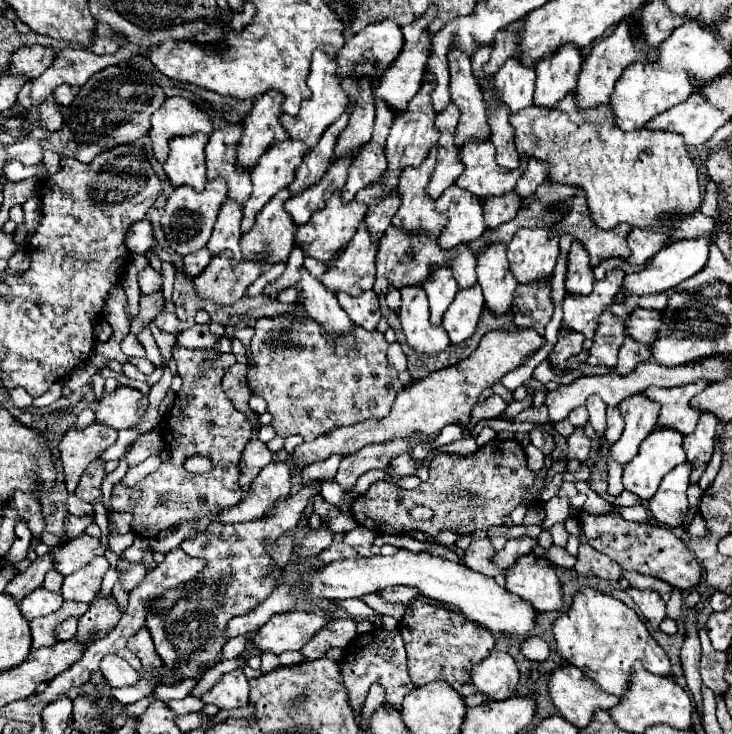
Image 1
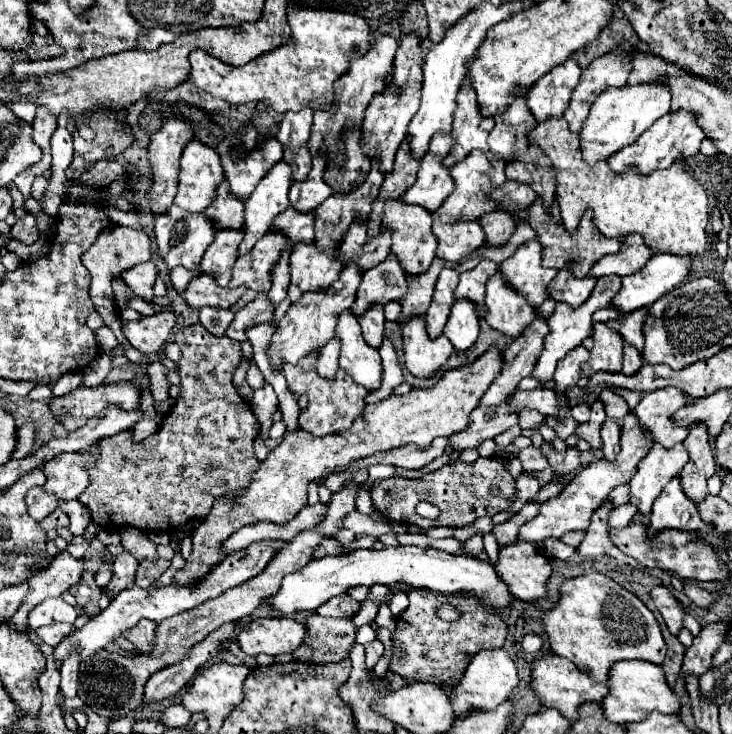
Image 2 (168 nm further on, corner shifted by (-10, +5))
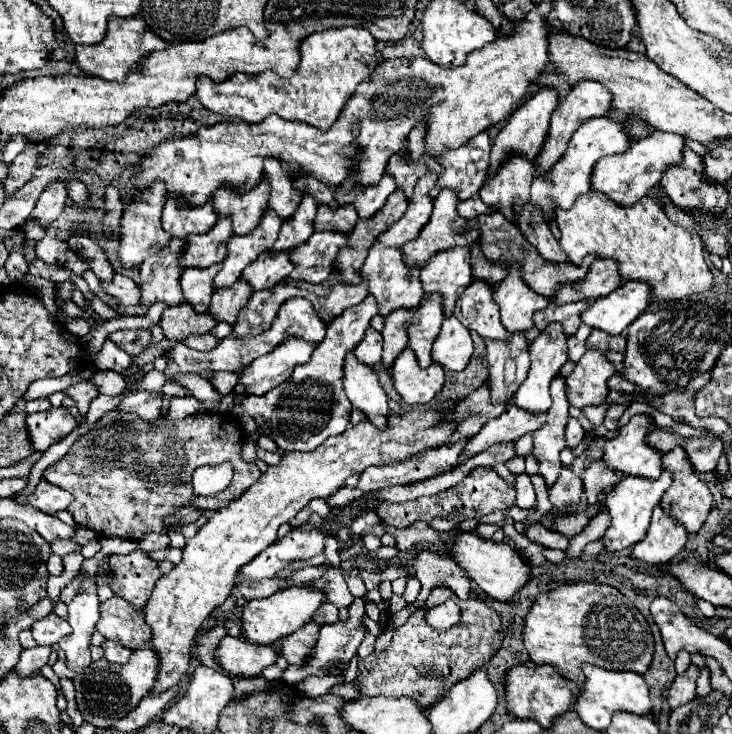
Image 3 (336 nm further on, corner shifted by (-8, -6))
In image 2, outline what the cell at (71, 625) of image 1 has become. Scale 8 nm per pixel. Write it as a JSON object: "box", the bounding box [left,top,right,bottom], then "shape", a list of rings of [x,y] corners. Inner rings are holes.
{"box":[38,622,74,646],"shape":[[[56,622],[56,624],[48,624],[48,626],[42,626],[38,632],[38,636],[50,644],[50,646],[56,646],[64,636],[68,636],[70,632],[74,630],[74,624],[66,624],[66,622]]]}

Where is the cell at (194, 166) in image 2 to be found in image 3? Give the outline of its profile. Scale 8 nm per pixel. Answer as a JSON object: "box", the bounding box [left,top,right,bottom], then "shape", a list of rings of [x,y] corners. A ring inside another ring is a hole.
{"box":[162,199,216,239],"shape":[[[168,199],[162,211],[162,227],[172,237],[184,239],[192,233],[208,233],[216,225],[216,217],[210,203],[206,203],[206,207],[190,207],[180,199]]]}

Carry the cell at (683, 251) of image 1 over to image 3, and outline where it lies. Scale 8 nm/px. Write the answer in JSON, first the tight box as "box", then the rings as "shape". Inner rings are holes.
{"box":[582,281,650,335],"shape":[[[626,281],[610,295],[594,299],[588,309],[582,311],[582,323],[592,329],[606,331],[608,335],[620,335],[638,315],[646,311],[650,303],[650,287],[646,283]]]}

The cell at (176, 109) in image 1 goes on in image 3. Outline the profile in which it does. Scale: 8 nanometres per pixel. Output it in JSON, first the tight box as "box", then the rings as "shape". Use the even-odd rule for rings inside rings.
{"box":[118,183,170,269],"shape":[[[154,183],[154,187],[148,187],[136,201],[126,205],[120,223],[120,249],[118,249],[118,261],[122,267],[130,269],[142,265],[150,255],[154,255],[158,249],[170,243],[170,235],[166,235],[166,231],[160,225],[164,203],[166,203],[164,183]]]}

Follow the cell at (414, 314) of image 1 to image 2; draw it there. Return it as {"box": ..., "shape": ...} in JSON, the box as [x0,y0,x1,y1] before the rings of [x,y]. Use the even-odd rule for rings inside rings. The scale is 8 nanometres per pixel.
{"box":[402,316,454,378],"shape":[[[424,316],[408,318],[406,324],[402,324],[402,336],[406,366],[414,376],[420,378],[428,378],[438,368],[442,368],[454,350],[452,342],[448,342],[444,334],[438,338],[428,336]]]}

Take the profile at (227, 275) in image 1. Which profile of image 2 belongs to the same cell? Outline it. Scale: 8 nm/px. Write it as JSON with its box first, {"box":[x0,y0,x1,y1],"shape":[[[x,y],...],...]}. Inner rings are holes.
{"box":[182,274,248,308],"shape":[[[200,274],[198,278],[194,278],[188,284],[188,288],[184,290],[182,296],[188,302],[188,306],[192,306],[192,308],[204,308],[204,306],[232,308],[244,292],[248,292],[246,286],[222,288],[216,284],[216,278],[212,274]]]}

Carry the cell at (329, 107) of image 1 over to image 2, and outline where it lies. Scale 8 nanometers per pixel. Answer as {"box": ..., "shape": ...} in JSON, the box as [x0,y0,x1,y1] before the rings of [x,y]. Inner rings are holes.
{"box":[276,108,312,180],"shape":[[[312,108],[300,112],[286,112],[278,122],[276,138],[284,144],[284,160],[292,166],[292,178],[304,180],[312,168],[312,154],[308,140],[312,134]]]}

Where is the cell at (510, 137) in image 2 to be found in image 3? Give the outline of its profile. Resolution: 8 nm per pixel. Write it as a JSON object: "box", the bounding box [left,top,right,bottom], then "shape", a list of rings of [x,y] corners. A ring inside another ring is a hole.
{"box":[480,155,534,223],"shape":[[[514,155],[494,173],[494,177],[480,189],[482,201],[494,211],[502,213],[508,221],[516,223],[516,203],[526,205],[530,199],[530,183],[534,175],[534,163]]]}

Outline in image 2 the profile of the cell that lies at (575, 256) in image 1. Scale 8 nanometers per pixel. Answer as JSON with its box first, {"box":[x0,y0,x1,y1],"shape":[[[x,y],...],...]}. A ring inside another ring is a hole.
{"box":[550,264,596,308],"shape":[[[566,264],[558,276],[552,280],[552,286],[550,286],[550,296],[556,300],[556,302],[566,302],[566,304],[572,304],[574,308],[584,304],[584,300],[588,300],[594,284],[596,284],[596,278],[592,276],[584,276],[584,278],[576,278],[572,274],[572,264]]]}

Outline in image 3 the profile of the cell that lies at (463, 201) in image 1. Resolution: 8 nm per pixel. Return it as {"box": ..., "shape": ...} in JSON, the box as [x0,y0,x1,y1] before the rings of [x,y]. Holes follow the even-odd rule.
{"box":[420,247,472,317],"shape":[[[454,247],[430,259],[420,273],[424,293],[440,293],[444,317],[454,313],[458,295],[472,283],[470,277],[470,247]]]}

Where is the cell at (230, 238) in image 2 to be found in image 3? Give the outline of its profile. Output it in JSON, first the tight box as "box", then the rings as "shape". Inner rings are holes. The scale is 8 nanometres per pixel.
{"box":[180,263,220,313],"shape":[[[216,263],[214,267],[208,267],[206,271],[182,271],[182,279],[180,279],[180,289],[184,295],[184,303],[192,305],[192,309],[196,313],[206,313],[208,305],[210,305],[210,295],[214,293],[214,289],[210,289],[210,281],[214,281],[214,275],[218,273],[220,263]]]}

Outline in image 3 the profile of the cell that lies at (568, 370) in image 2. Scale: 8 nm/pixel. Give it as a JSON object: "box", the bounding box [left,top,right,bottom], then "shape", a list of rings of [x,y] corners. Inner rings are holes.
{"box":[532,377,568,487],"shape":[[[556,377],[550,385],[552,395],[552,407],[548,409],[548,419],[544,427],[534,431],[534,451],[532,455],[538,461],[538,475],[544,477],[546,487],[554,485],[558,479],[558,473],[562,469],[560,463],[560,451],[566,447],[564,441],[564,429],[568,423],[568,399],[566,399],[566,385],[562,377]]]}

